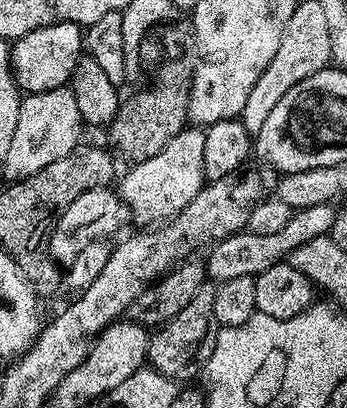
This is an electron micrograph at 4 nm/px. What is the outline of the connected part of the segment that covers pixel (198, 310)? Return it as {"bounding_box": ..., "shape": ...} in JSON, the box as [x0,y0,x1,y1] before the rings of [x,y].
{"bounding_box":[147,283,217,383],"shape":[[[205,283],[186,303],[183,311],[178,311],[174,319],[159,326],[148,338],[148,359],[147,364],[160,374],[177,383],[186,383],[194,376],[196,378],[203,374],[204,364],[210,359],[210,355],[216,346],[217,323],[214,319],[214,295],[216,285]]]}

